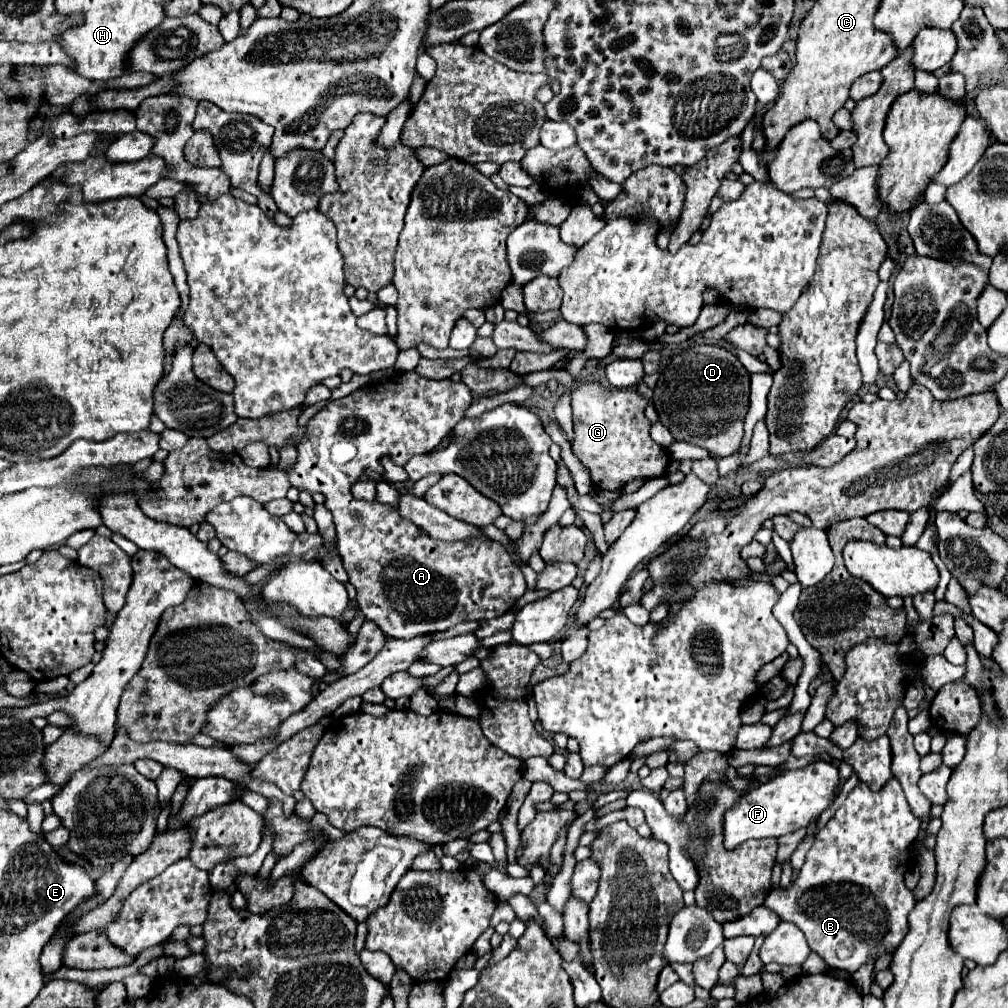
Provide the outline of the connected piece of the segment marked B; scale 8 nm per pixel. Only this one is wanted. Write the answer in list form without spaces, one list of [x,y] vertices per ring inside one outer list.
[[[895,778],[889,780],[879,792],[873,792],[865,782],[859,782],[859,784],[849,792],[845,804],[843,804],[843,806],[831,816],[831,820],[815,834],[815,842],[813,842],[811,850],[807,852],[805,864],[803,864],[803,868],[799,870],[797,878],[795,878],[795,880],[789,884],[789,888],[785,888],[785,890],[783,890],[783,888],[773,888],[771,894],[765,898],[765,908],[773,910],[781,920],[795,922],[795,924],[803,930],[803,934],[805,934],[807,944],[811,946],[811,950],[817,952],[817,954],[827,962],[829,968],[845,970],[845,972],[853,974],[853,972],[857,972],[863,964],[867,964],[869,960],[877,960],[877,958],[881,958],[881,956],[885,956],[885,954],[893,954],[893,952],[897,950],[897,946],[901,944],[901,940],[905,938],[905,934],[909,932],[907,916],[909,916],[909,912],[911,912],[913,906],[915,906],[913,892],[903,884],[903,874],[905,874],[905,870],[909,868],[909,852],[907,852],[907,846],[911,846],[911,844],[915,842],[919,830],[921,830],[921,820],[917,820],[917,816],[913,816],[913,812],[911,812],[911,808],[909,808],[909,802],[905,800],[903,788],[901,788],[901,784],[899,784]]]

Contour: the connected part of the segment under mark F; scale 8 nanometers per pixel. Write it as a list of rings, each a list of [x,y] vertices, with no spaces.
[[[813,762],[801,770],[785,770],[777,778],[761,784],[757,790],[743,794],[743,798],[725,814],[725,848],[735,848],[751,838],[779,838],[801,828],[809,828],[837,798],[839,788],[839,768],[831,762]]]

